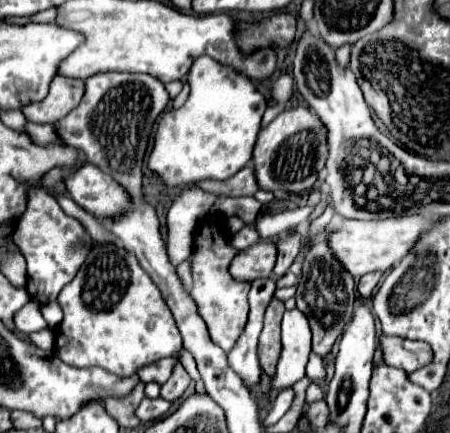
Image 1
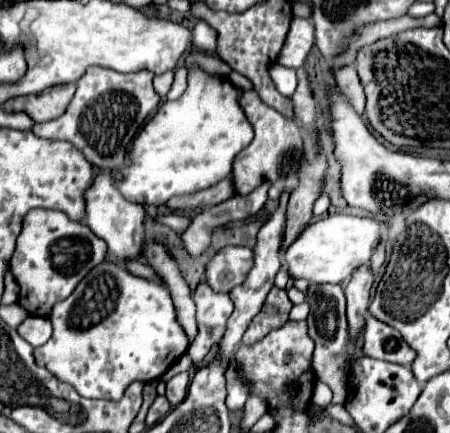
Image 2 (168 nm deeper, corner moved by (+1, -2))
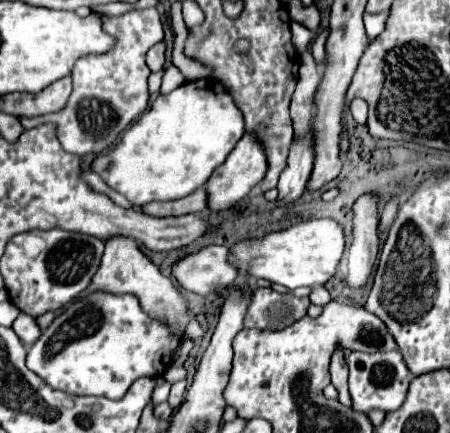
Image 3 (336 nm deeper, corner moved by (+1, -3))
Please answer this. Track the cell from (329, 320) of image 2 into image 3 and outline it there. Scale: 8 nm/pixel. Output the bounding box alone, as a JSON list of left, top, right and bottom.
[330,349,352,405]

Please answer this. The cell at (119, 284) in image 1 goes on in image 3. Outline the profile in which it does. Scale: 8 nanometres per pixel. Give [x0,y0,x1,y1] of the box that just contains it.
[26,293,178,399]

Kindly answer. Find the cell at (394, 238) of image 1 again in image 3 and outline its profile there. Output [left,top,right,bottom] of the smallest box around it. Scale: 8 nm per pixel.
[228,219,346,291]

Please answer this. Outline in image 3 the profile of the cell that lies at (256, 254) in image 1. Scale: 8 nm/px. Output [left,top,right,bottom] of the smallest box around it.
[172,245,236,297]

